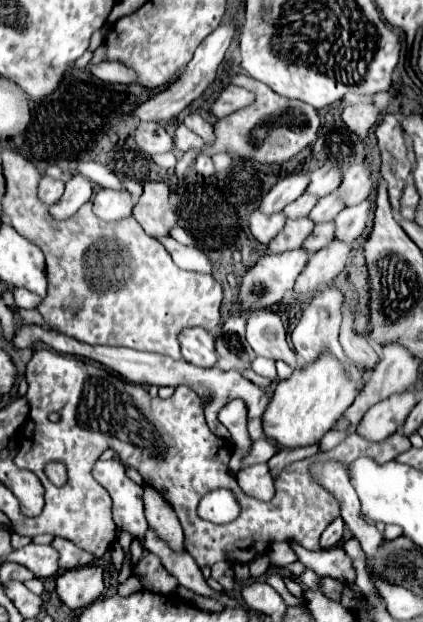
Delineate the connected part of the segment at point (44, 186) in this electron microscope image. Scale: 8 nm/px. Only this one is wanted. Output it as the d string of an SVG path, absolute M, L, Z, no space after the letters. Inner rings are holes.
M43 176L41 182L39 182L39 198L45 202L45 204L51 204L51 202L57 202L63 194L63 186L65 186L65 180L61 178L51 178L51 176Z

